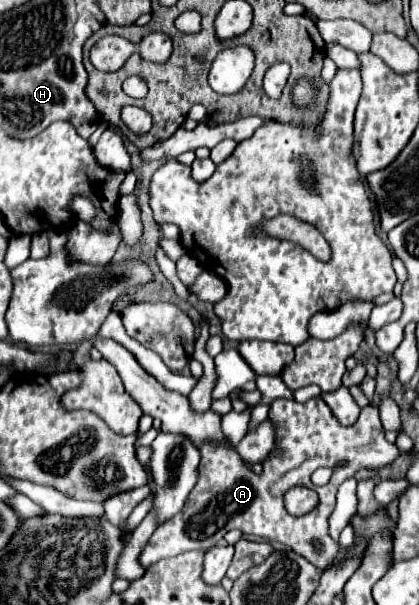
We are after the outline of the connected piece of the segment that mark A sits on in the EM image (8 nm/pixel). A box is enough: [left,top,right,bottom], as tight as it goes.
[139,398,399,570]

